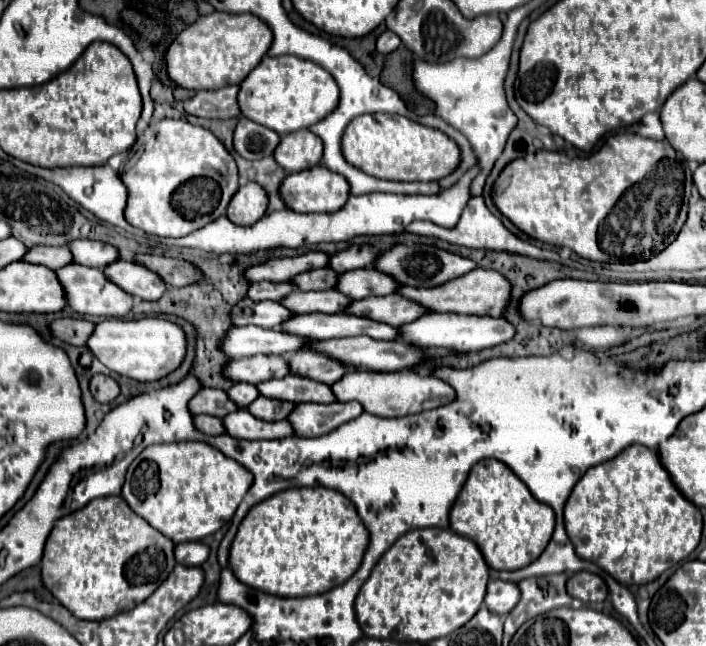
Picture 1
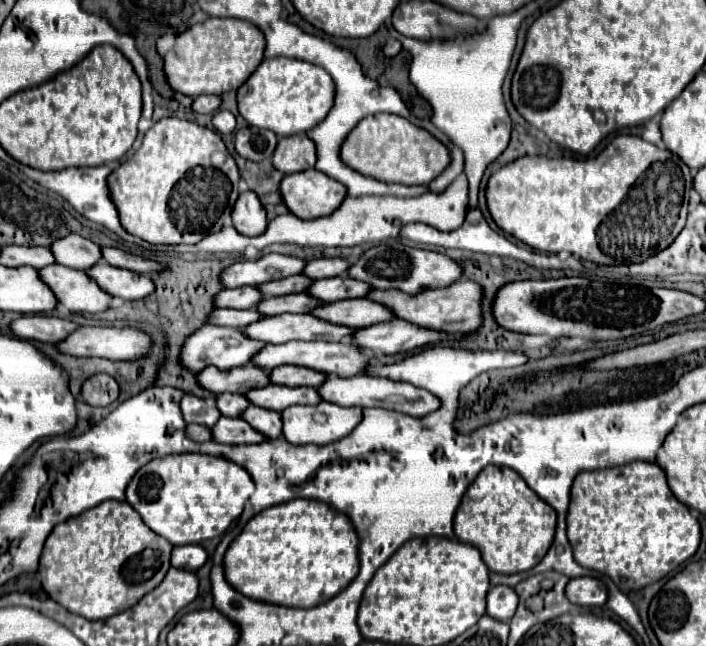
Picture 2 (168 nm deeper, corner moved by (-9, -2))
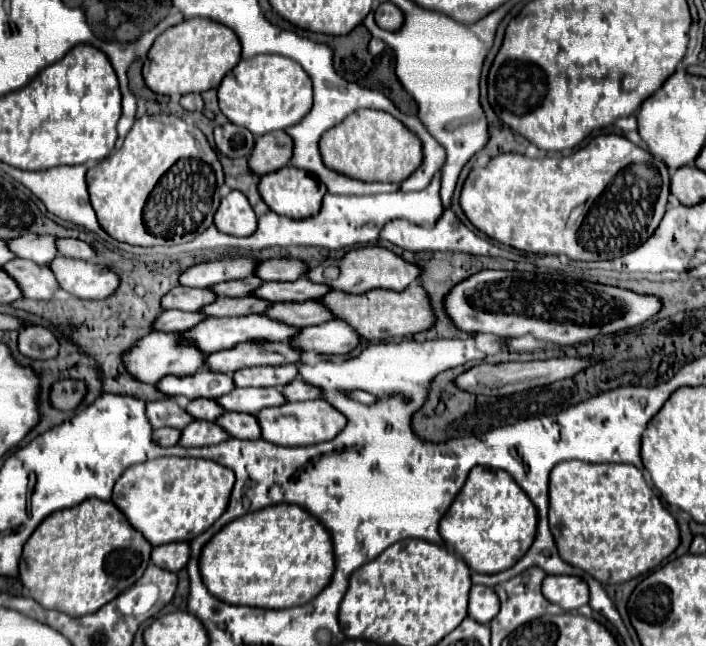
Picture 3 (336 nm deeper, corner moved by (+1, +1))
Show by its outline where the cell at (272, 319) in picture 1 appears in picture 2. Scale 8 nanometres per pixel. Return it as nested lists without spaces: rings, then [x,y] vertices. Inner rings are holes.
[[[215,309],[211,313],[211,323],[235,327],[235,329],[245,329],[247,325],[251,325],[263,317],[265,315],[259,313],[257,309]]]

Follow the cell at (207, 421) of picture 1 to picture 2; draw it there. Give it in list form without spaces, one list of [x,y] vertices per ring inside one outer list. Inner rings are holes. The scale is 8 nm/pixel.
[[[187,425],[187,437],[193,441],[211,441],[211,429],[205,425]]]

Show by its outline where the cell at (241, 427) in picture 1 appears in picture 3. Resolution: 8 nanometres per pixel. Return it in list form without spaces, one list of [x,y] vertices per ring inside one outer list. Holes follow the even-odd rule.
[[[193,420],[185,430],[181,432],[179,446],[185,448],[195,448],[195,446],[213,446],[219,442],[229,440],[229,434],[221,430],[215,422],[205,422],[205,420]]]

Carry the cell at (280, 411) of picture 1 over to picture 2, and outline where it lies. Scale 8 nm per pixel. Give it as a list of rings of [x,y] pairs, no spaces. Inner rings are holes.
[[[251,405],[245,409],[245,413],[241,415],[249,425],[253,425],[257,431],[261,431],[265,437],[269,439],[277,439],[281,435],[281,413],[279,411],[269,411],[257,405]]]

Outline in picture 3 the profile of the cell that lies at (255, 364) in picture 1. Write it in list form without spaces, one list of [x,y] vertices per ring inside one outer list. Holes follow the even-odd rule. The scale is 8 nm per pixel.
[[[201,368],[193,376],[187,376],[187,378],[165,376],[157,382],[157,390],[161,390],[161,394],[165,394],[165,396],[181,394],[189,400],[195,400],[195,398],[215,400],[215,398],[231,392],[233,388],[235,388],[235,384],[233,384],[231,376],[211,372],[207,368]]]

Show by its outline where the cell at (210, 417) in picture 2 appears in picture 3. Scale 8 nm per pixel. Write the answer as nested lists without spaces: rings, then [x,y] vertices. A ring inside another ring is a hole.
[[[167,398],[157,400],[157,402],[149,402],[145,410],[147,410],[147,418],[149,418],[151,428],[169,426],[169,428],[175,428],[175,430],[183,430],[189,422],[195,420],[183,408],[179,408],[177,404],[173,404]]]

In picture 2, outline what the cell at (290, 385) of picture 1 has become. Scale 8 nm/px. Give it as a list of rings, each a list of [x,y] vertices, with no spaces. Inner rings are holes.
[[[267,385],[263,389],[253,389],[247,393],[249,401],[257,407],[283,411],[289,405],[319,405],[323,397],[313,387],[287,387],[287,385]]]

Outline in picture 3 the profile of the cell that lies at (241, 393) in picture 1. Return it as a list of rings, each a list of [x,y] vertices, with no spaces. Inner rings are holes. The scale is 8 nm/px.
[[[203,398],[191,400],[185,410],[197,420],[211,420],[211,422],[217,420],[217,416],[221,416],[223,412],[223,408],[215,400],[203,400]]]

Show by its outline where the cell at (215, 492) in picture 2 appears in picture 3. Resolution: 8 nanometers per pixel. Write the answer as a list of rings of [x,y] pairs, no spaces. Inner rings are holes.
[[[157,458],[129,466],[115,482],[111,502],[153,546],[177,540],[189,542],[211,528],[225,512],[233,484],[235,474],[213,460]]]

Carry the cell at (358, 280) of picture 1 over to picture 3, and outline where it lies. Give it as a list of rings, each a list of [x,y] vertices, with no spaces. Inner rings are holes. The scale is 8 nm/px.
[[[303,276],[293,282],[263,282],[257,290],[253,290],[253,294],[269,298],[269,302],[305,302],[309,298],[321,298],[329,290],[329,286],[309,282]]]

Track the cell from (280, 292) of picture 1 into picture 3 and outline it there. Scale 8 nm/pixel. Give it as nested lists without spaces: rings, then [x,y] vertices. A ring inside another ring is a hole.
[[[177,286],[165,298],[161,298],[161,308],[163,310],[185,310],[185,312],[197,312],[203,306],[215,302],[215,294],[207,288],[185,288]]]

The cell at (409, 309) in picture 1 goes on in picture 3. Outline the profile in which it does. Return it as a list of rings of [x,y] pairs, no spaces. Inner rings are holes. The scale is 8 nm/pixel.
[[[277,302],[269,310],[265,310],[269,318],[281,318],[281,322],[289,322],[289,326],[315,326],[329,320],[335,320],[333,314],[319,302]]]

